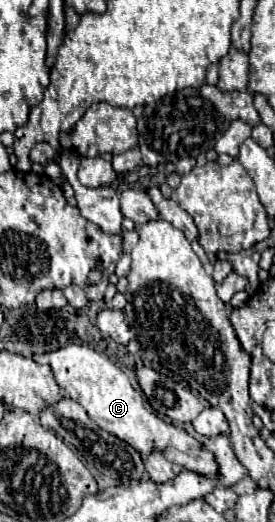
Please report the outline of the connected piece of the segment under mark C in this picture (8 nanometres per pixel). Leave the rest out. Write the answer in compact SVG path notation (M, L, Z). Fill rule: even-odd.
M69 343L61 349L33 355L33 361L47 363L53 369L53 377L65 397L77 401L101 429L123 439L141 455L147 455L153 449L161 449L169 457L169 461L181 465L183 469L201 473L205 477L217 477L217 463L213 453L205 451L201 443L183 429L165 423L155 413L145 409L143 395L133 389L127 375L105 353L97 353L89 345Z

